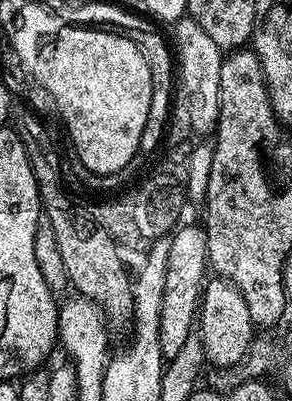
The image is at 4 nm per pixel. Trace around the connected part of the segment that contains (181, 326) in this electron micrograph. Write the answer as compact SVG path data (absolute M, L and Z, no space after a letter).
M202 224L181 226L171 233L169 240L169 267L165 267L165 291L161 299L161 351L167 359L177 355L191 325L196 324L203 287L209 277L207 230Z

